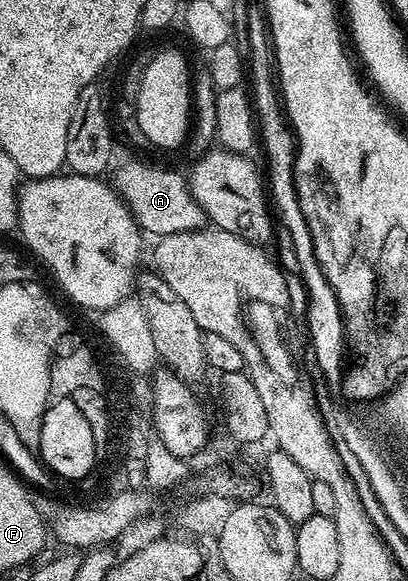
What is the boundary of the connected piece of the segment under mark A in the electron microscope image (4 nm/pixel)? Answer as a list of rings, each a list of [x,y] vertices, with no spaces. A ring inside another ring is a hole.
[[[131,161],[118,169],[117,177],[113,181],[138,228],[148,236],[151,234],[160,239],[168,234],[197,230],[206,224],[205,213],[191,195],[188,180],[183,173]]]

